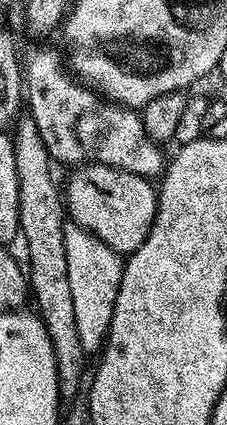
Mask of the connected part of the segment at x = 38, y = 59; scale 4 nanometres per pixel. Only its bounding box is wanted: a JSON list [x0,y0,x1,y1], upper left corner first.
[24,46,166,176]

